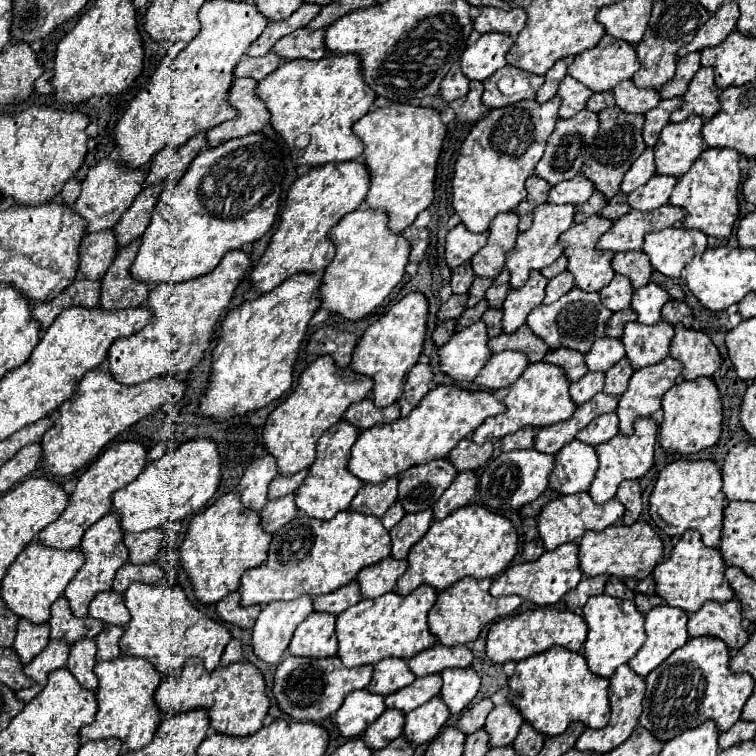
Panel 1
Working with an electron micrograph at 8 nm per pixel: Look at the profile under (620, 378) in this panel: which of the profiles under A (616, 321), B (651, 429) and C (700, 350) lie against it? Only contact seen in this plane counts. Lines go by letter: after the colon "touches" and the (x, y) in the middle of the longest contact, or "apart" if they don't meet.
A: apart
B: apart
C: apart

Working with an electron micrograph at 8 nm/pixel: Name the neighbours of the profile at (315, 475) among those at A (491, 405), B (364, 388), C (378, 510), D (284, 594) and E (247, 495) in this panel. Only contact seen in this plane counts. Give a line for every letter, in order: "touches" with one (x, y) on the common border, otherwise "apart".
A: touches (349, 459)
B: touches (316, 442)
C: touches (354, 496)
D: touches (321, 519)
E: apart

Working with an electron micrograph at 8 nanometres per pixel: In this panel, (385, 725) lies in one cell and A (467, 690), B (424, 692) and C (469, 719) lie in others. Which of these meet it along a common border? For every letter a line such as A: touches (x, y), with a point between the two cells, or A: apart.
A: apart
B: touches (396, 709)
C: apart

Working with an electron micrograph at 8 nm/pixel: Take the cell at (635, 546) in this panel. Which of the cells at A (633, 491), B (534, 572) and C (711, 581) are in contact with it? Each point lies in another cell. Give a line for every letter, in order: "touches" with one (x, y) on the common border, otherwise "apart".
A: touches (630, 524)
B: touches (578, 560)
C: touches (655, 567)

